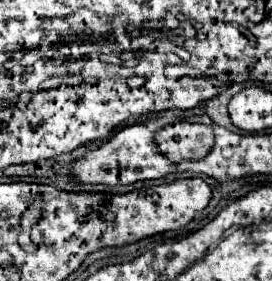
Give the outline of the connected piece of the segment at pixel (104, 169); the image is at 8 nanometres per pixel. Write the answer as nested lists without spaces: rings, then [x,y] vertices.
[[[167,111],[157,117],[151,117],[147,123],[129,125],[121,131],[117,131],[107,143],[97,147],[95,151],[83,155],[79,161],[73,163],[73,175],[81,183],[105,183],[105,185],[127,185],[135,183],[139,179],[159,179],[169,173],[169,159],[161,157],[161,151],[157,151],[157,145],[153,143],[153,135],[161,131],[161,127],[167,127],[169,123],[185,119],[189,113],[179,111]]]

